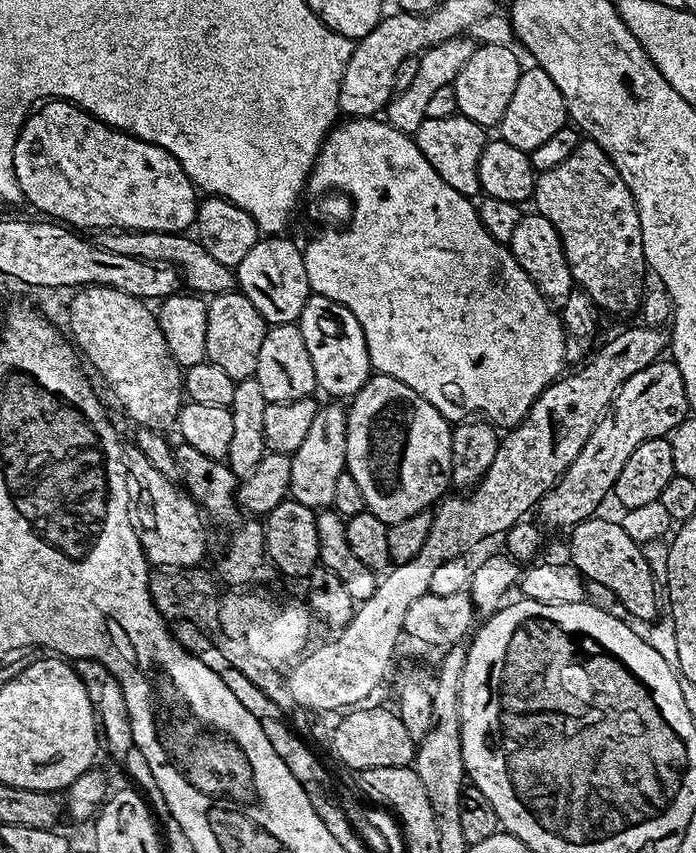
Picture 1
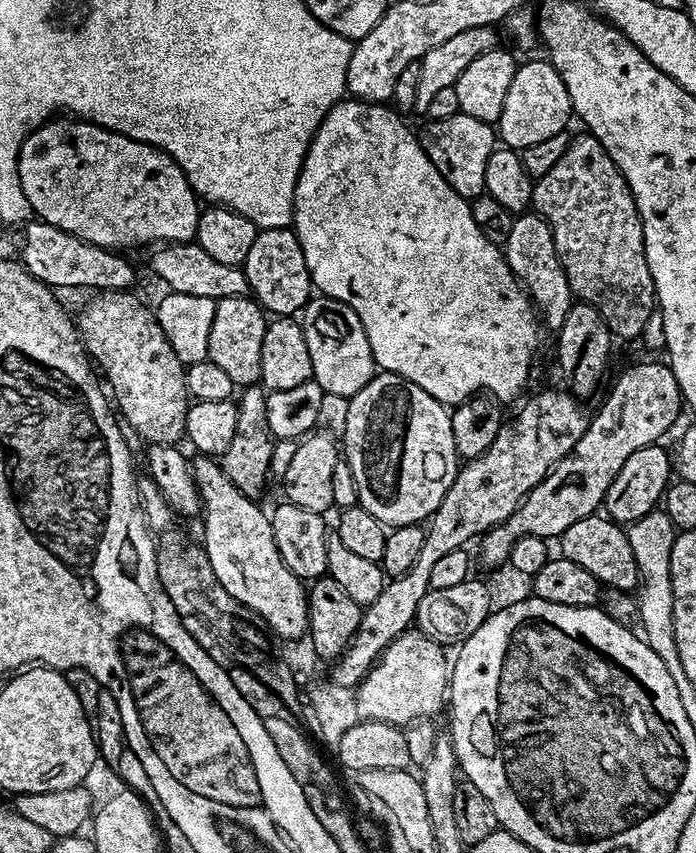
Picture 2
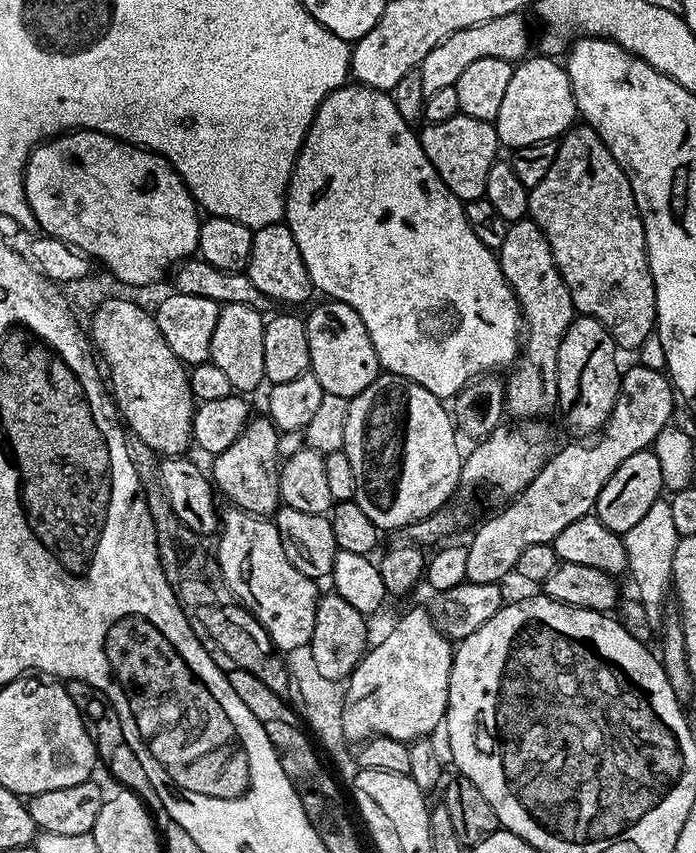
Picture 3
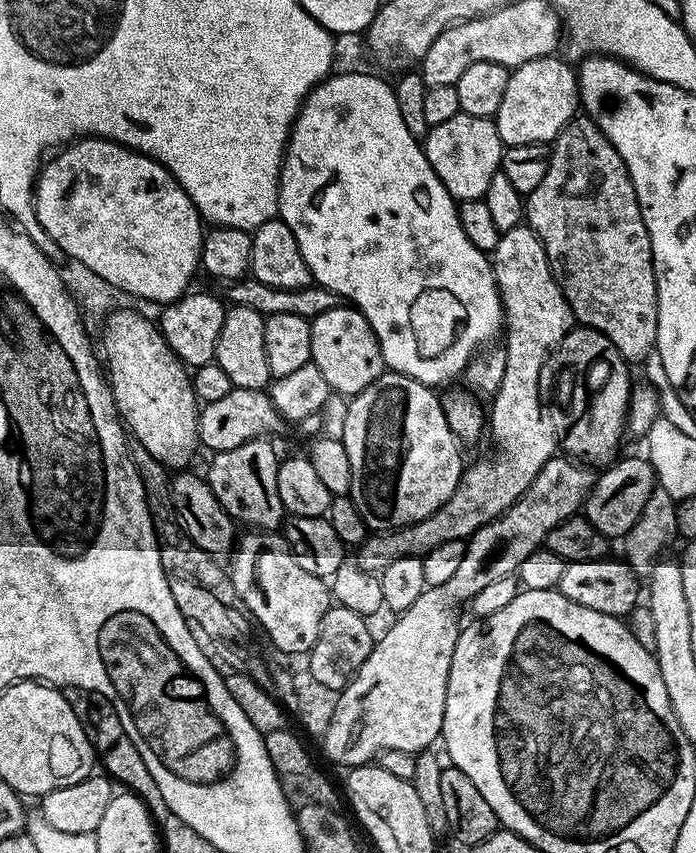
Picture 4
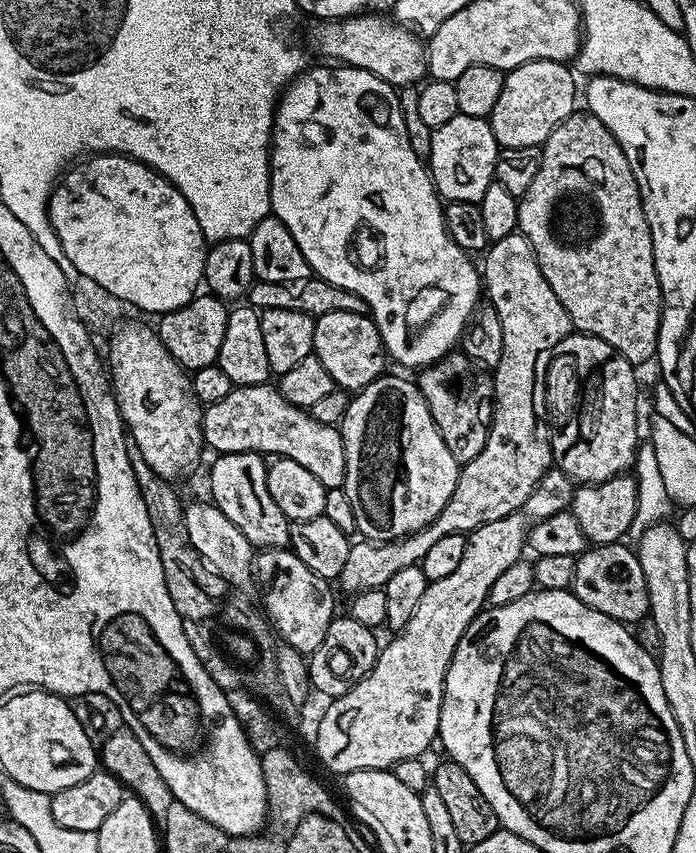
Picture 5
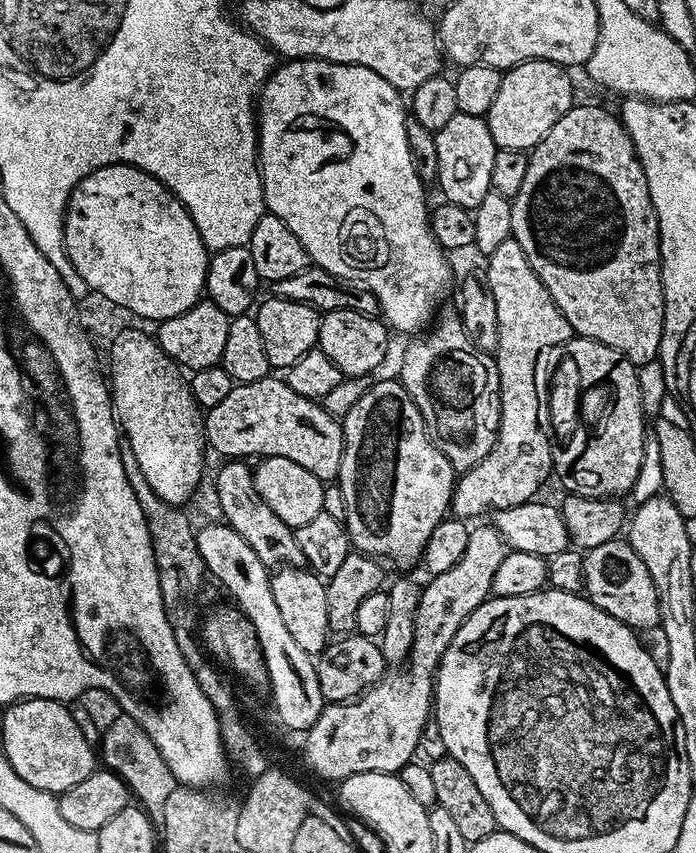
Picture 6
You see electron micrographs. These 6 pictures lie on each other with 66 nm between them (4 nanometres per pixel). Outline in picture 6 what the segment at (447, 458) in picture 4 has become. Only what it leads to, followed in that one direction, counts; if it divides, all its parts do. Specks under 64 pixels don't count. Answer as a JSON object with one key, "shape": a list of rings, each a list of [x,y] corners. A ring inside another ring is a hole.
{"shape":[[[399,379],[380,380],[368,387],[362,398],[358,398],[358,402],[354,402],[351,410],[342,417],[342,427],[344,453],[338,483],[342,498],[346,498],[343,521],[351,547],[365,556],[384,562],[393,560],[398,567],[408,568],[423,557],[424,547],[434,526],[438,526],[438,522],[449,515],[454,487],[452,464],[428,436],[418,406],[414,406],[410,394],[400,385]]]}

